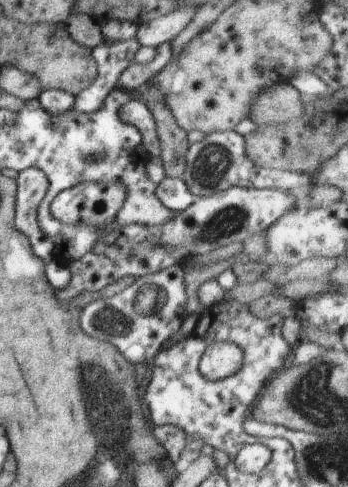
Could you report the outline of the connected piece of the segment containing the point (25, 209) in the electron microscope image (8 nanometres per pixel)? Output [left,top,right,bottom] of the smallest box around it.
[16,168,55,265]

